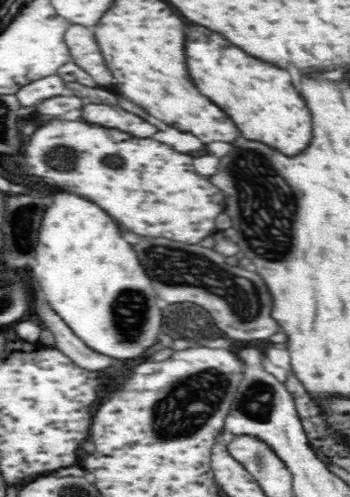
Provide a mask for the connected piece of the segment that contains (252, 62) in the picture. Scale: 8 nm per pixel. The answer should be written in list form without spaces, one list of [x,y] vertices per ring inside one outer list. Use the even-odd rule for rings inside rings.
[[[196,28],[190,30],[190,34],[196,34],[198,30],[210,34],[202,34],[202,38],[186,42],[186,64],[198,90],[234,120],[244,138],[270,144],[288,156],[294,156],[306,148],[312,132],[310,112],[302,96],[296,94],[290,74],[264,60],[252,58],[236,46],[226,46],[228,42],[216,32]]]

